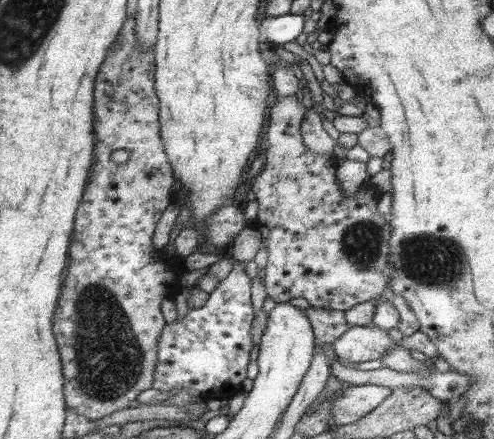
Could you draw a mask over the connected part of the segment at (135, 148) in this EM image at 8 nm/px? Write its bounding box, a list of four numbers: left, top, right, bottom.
[54,17,188,420]

